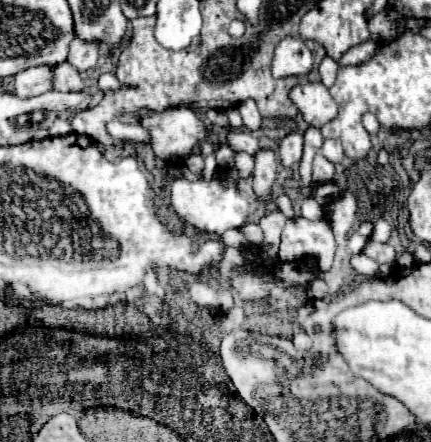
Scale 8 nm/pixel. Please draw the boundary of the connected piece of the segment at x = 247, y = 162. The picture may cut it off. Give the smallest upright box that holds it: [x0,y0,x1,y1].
[240,152,254,178]

